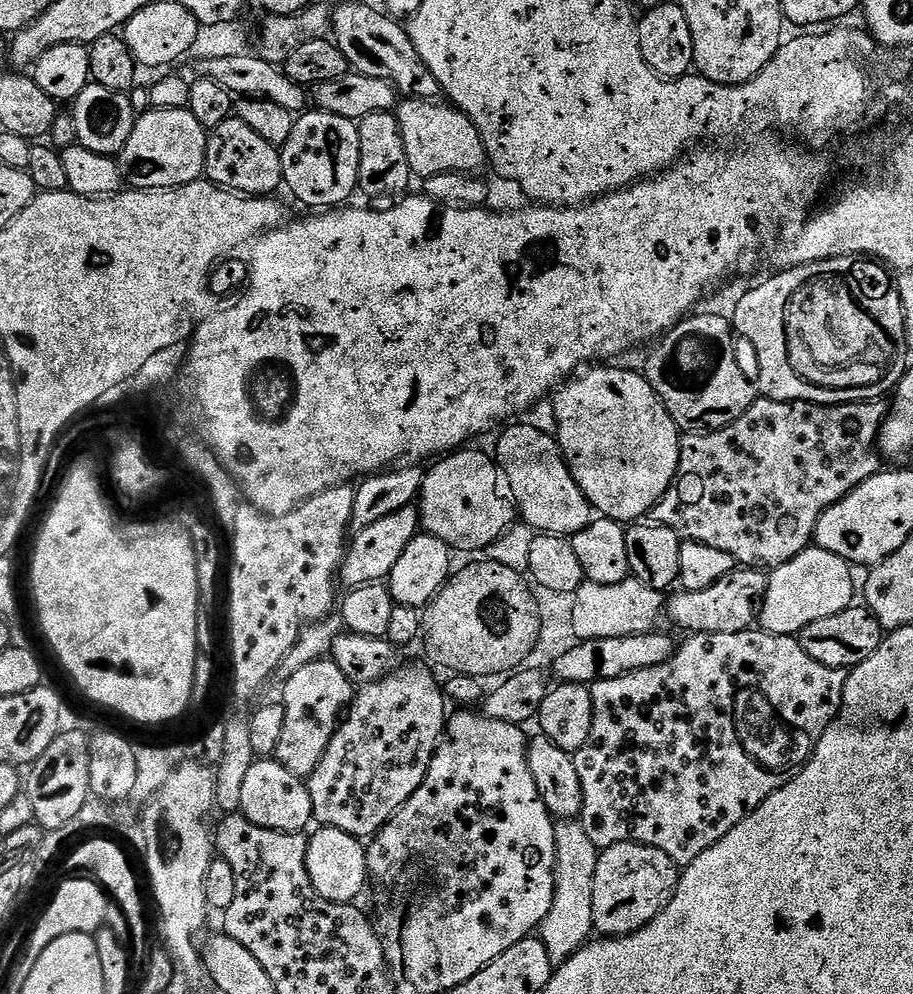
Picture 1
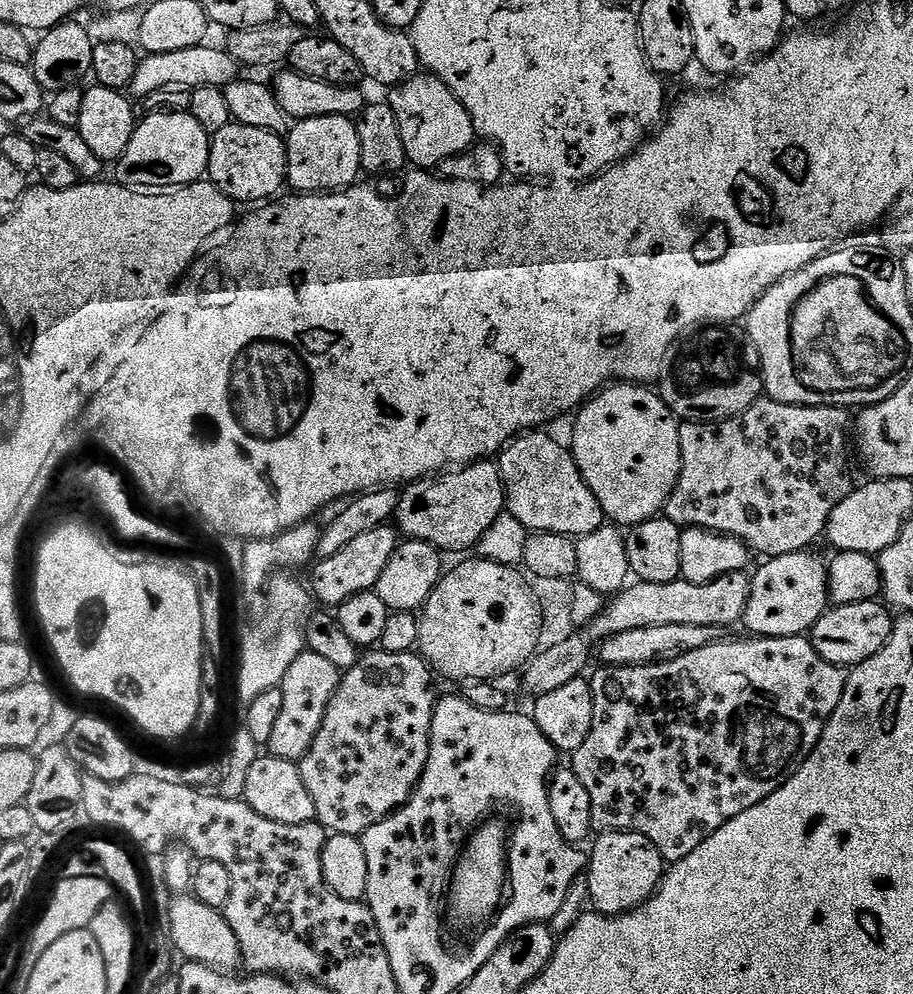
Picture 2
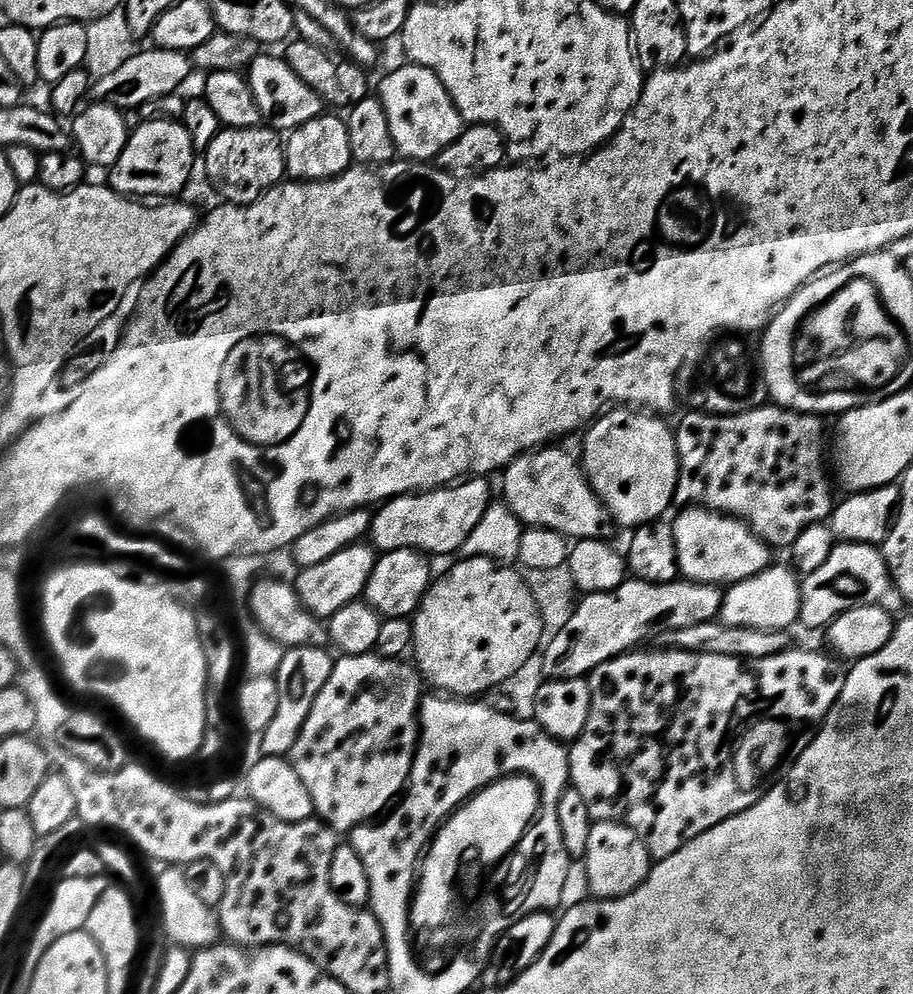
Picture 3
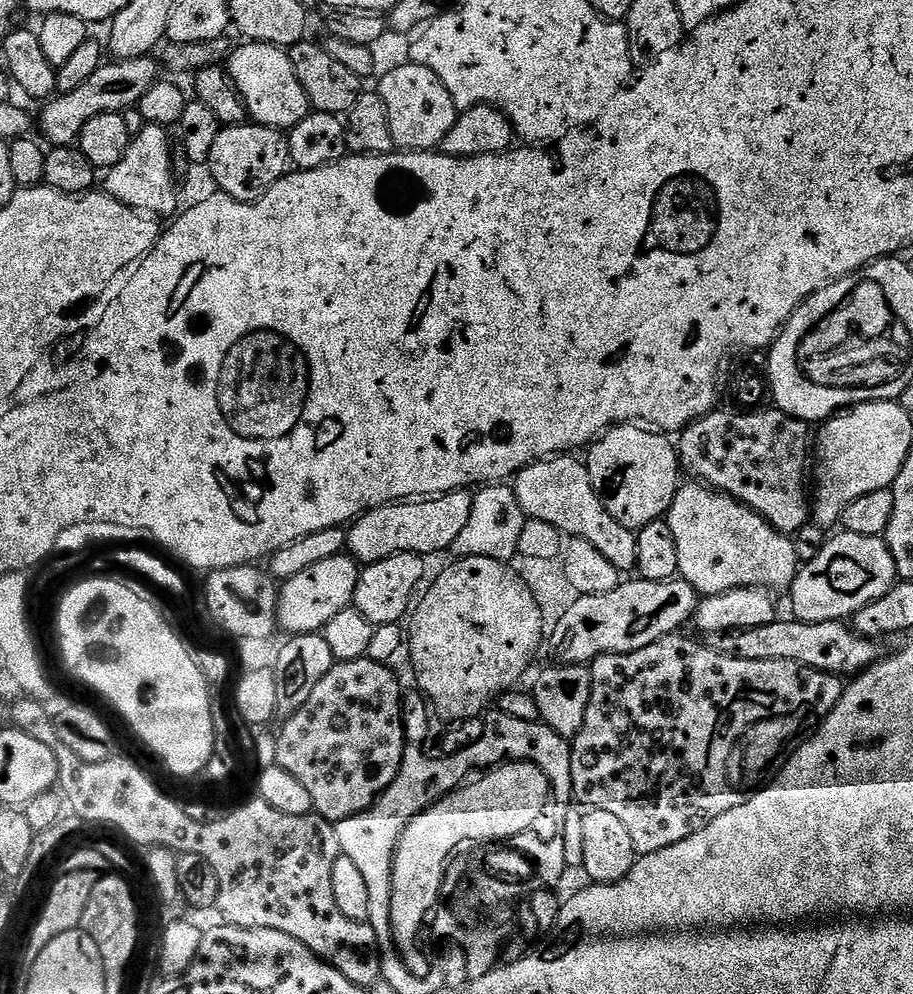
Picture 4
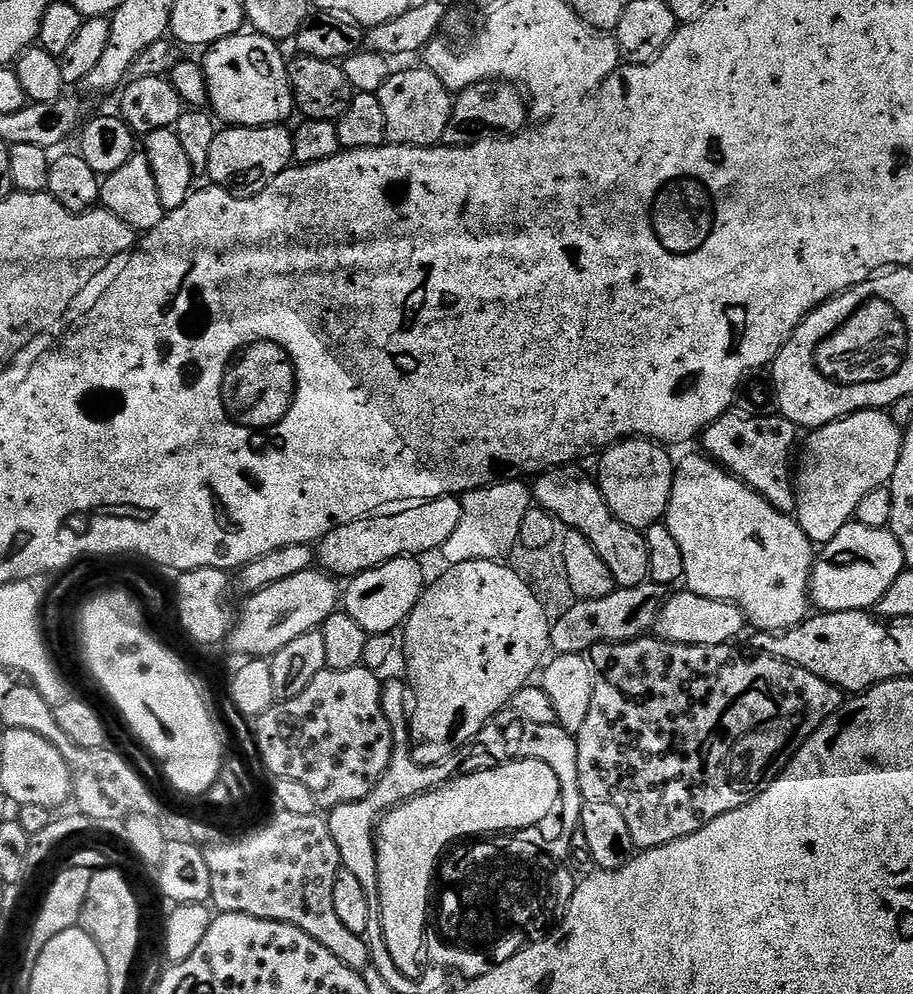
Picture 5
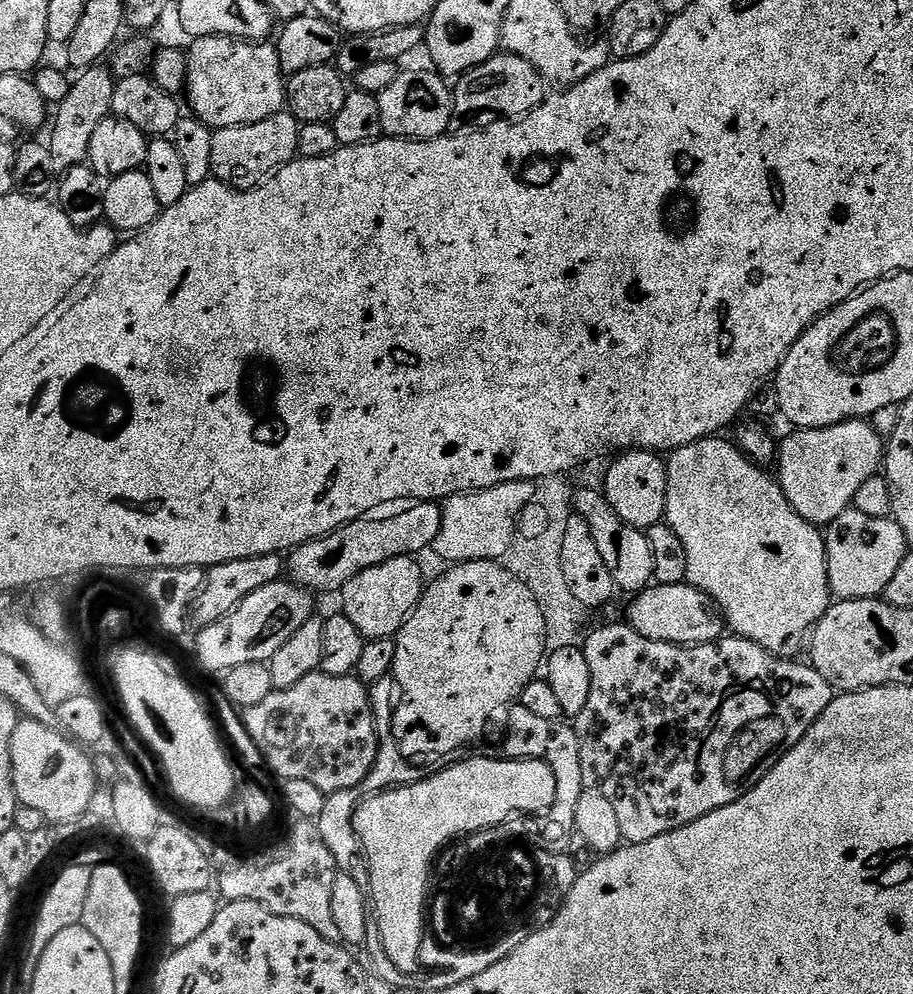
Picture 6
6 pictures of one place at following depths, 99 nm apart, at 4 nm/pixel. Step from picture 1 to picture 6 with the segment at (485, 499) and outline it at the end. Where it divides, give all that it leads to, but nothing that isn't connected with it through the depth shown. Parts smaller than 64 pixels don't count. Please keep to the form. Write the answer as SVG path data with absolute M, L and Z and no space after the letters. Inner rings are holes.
M416 502L405 508L408 508L405 512L400 512L397 516L388 516L385 520L372 520L376 518L354 520L352 523L344 525L343 528L331 532L329 536L321 536L319 540L311 540L300 545L299 548L291 549L286 560L286 572L291 583L300 585L301 588L312 594L317 594L316 592L339 593L344 585L370 566L378 566L382 562L393 560L399 556L415 557L416 552L424 552L427 548L429 551L435 545L438 530L442 530L441 505L436 502Z

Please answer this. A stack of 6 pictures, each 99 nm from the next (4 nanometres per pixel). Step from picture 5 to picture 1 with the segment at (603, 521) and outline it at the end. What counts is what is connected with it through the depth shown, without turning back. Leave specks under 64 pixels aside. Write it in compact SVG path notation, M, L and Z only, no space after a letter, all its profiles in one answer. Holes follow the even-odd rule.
M508 428L501 434L500 441L496 444L494 459L506 481L507 491L514 501L519 519L529 524L537 533L571 538L592 523L594 509L573 478L572 469L560 452L560 445L556 443L555 435L548 433L547 436L540 428Z

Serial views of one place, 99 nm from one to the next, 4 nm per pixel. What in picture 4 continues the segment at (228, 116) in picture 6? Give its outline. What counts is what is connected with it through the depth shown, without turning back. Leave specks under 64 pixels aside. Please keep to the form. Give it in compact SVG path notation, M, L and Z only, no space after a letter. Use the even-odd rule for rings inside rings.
M241 43L241 48L233 47L226 61L226 71L236 88L247 115L253 121L267 128L291 130L306 118L310 105L306 98L306 90L302 90L302 82L294 74L294 66L290 66L287 51L275 44Z

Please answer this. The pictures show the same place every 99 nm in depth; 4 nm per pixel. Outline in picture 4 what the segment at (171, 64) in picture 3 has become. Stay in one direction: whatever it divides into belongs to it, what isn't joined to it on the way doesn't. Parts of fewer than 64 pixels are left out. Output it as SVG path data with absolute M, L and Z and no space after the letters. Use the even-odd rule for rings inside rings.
M143 56L137 60L116 60L111 63L101 63L100 68L94 70L94 74L90 74L90 78L86 78L82 86L78 86L78 90L57 95L41 107L45 108L40 112L40 120L38 116L38 132L40 128L39 135L49 145L75 145L86 122L90 122L90 118L98 118L98 114L111 112L124 114L127 113L127 108L135 109L139 105L142 94L146 94L146 90L150 90L150 86L158 82L158 75L156 76L158 64L155 59Z

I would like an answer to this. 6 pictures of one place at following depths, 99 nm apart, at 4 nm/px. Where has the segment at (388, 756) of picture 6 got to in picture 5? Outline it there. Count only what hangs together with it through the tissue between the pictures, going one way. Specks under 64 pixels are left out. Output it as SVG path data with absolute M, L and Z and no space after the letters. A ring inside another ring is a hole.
M386 707L386 718L390 722L392 731L392 757L386 774L380 779L378 786L374 786L374 790L366 794L366 798L358 802L346 802L342 806L331 809L326 816L330 835L334 837L334 846L338 846L343 871L354 874L354 878L359 880L364 880L366 876L364 860L372 862L376 859L376 826L380 817L389 808L395 808L406 800L412 800L423 792L429 792L431 788L445 784L450 779L447 763L427 765L416 764L412 761L412 743L408 733L410 712L407 707Z

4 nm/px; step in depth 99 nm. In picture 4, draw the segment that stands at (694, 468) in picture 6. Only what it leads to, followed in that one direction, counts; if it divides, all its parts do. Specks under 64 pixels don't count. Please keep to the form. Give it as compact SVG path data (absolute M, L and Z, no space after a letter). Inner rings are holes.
M688 482L676 489L676 497L667 514L674 543L678 546L678 576L701 597L729 592L735 588L759 588L773 590L792 587L792 580L798 571L796 548L791 535L779 532L772 524L767 524L753 508L739 504L725 492L717 492L699 482Z

